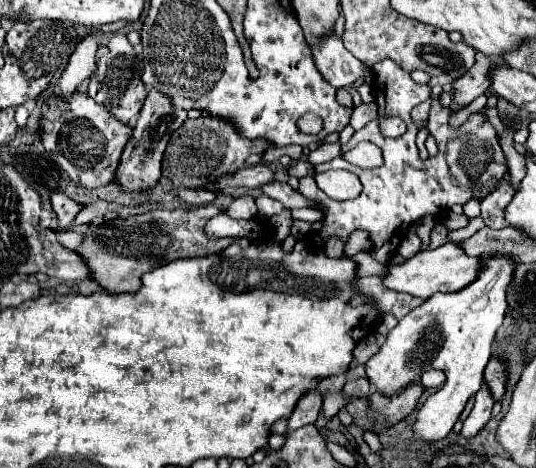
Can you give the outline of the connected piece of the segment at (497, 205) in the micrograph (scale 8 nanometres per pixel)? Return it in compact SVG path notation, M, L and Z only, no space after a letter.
M506 176L506 180L502 180L502 184L480 202L480 208L482 208L480 216L488 228L492 228L492 230L508 228L508 222L504 218L504 210L510 204L512 196L514 196L514 190L510 186L510 178Z

